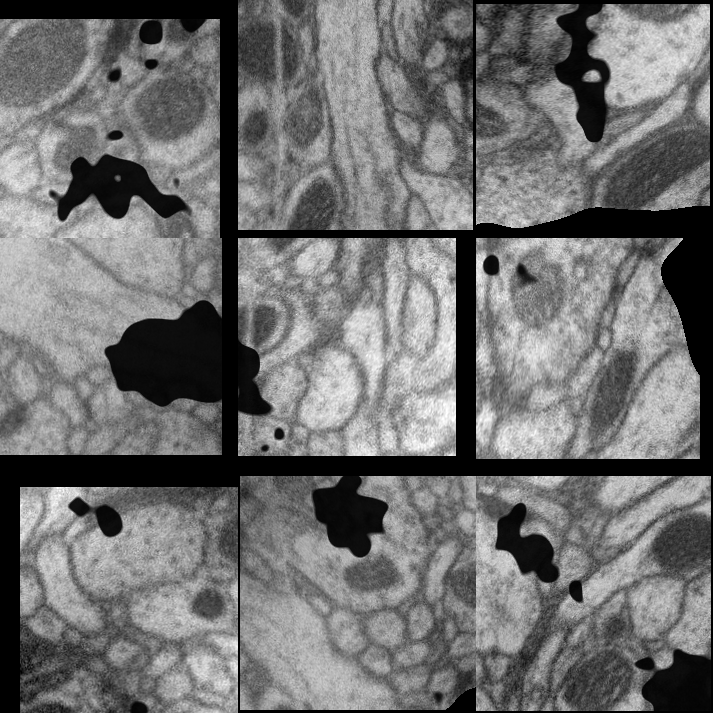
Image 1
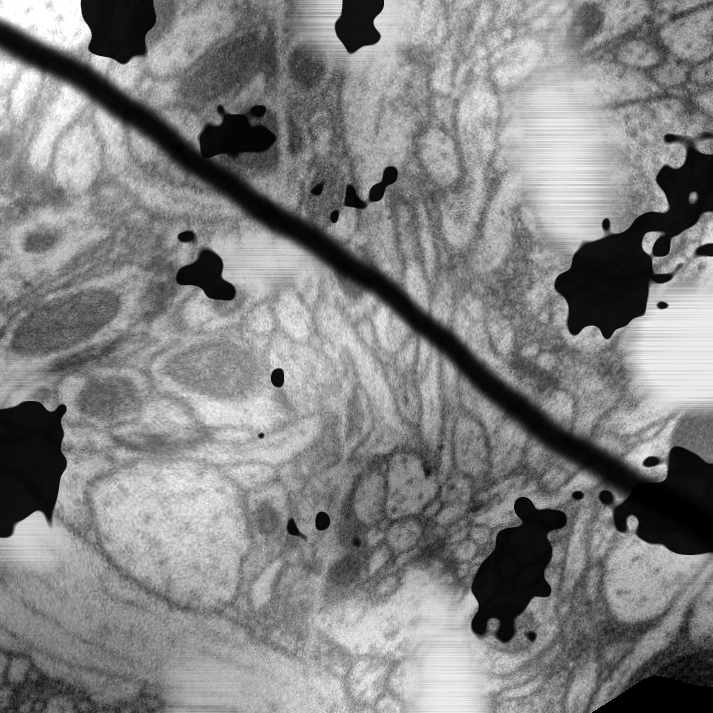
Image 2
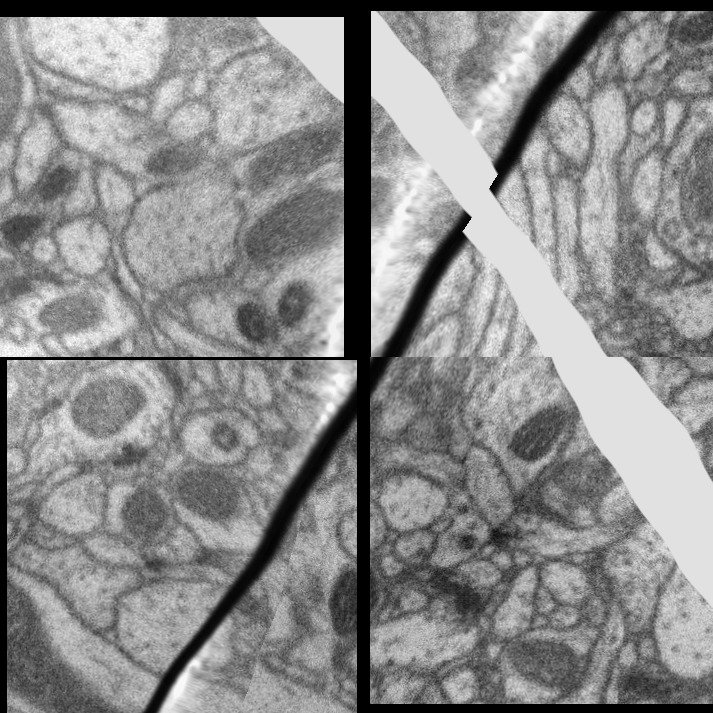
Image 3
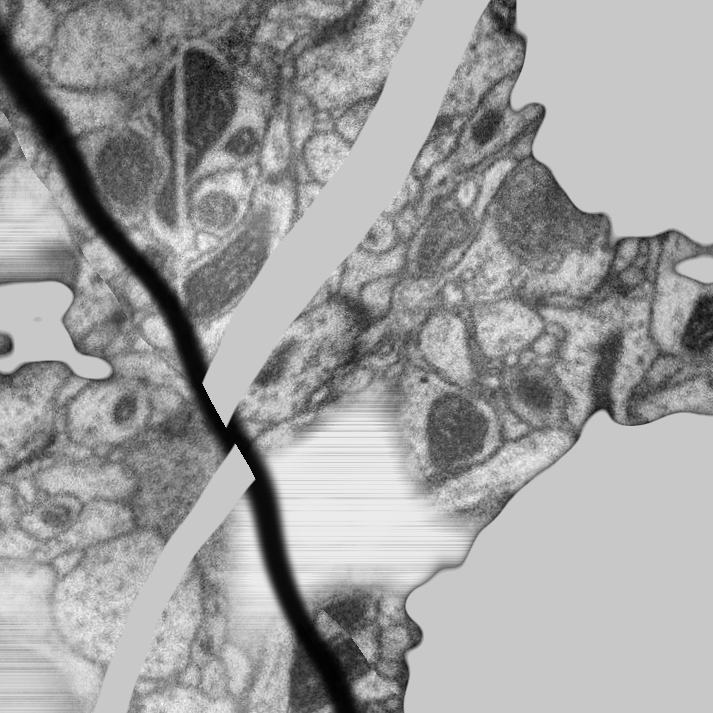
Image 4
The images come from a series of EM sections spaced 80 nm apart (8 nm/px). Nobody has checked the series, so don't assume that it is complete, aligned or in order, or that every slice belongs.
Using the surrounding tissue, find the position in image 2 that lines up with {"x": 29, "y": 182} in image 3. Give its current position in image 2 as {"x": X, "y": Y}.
{"x": 27, "y": 87}

